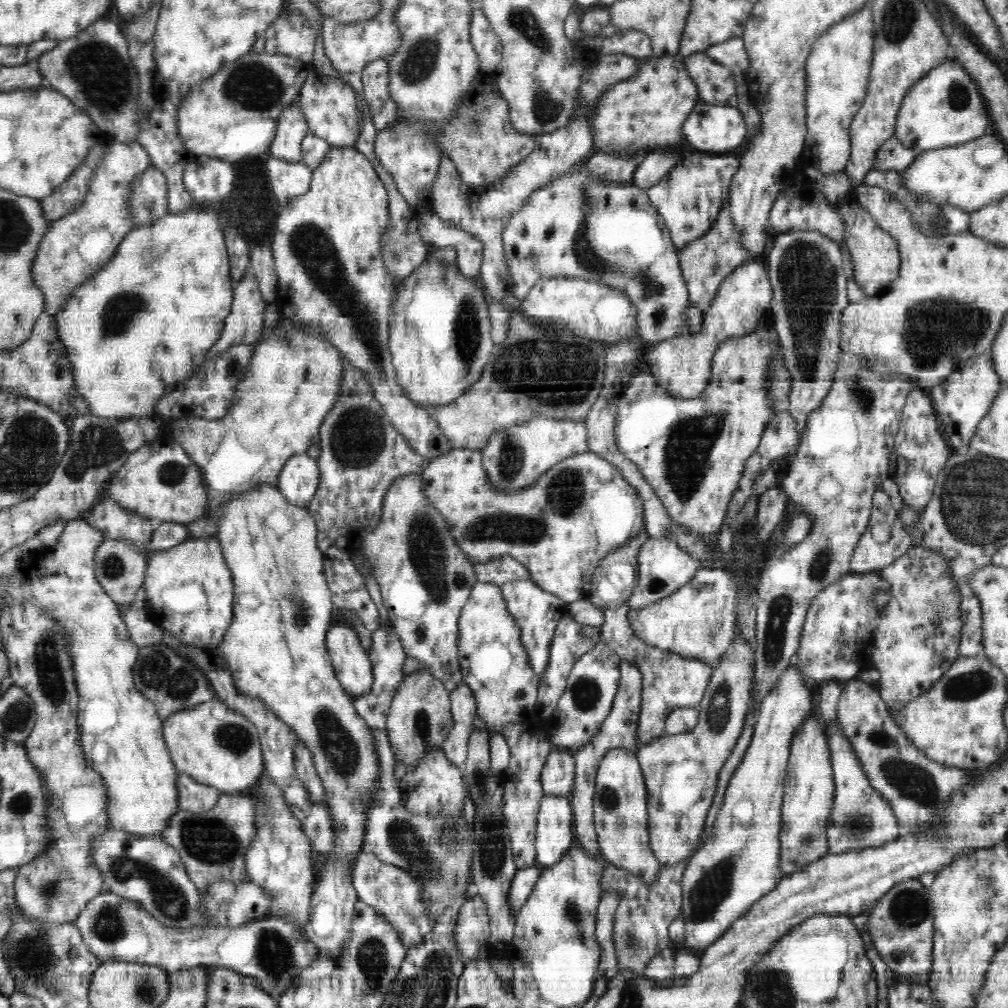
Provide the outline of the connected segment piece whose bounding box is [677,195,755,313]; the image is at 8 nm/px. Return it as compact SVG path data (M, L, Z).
M727 195L725 197L725 204L704 236L677 250L681 273L689 294L689 306L699 308L703 313L708 312L712 300L716 298L716 294L720 290L720 284L732 274L732 270L736 270L738 266L755 258L746 251L746 247L742 243L742 235L738 228L734 227L734 219L732 219L732 213L727 205L728 197Z

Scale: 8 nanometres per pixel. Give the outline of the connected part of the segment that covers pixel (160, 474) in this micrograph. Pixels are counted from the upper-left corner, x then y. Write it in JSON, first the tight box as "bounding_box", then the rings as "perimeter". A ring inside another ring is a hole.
{"bounding_box":[104,435,207,524],"perimeter":[[[166,435],[131,452],[124,466],[110,478],[104,494],[130,512],[161,522],[188,524],[207,511],[203,472],[186,451]]]}

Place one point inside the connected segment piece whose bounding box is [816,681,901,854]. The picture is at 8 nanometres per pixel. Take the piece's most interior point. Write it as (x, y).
(860, 818)

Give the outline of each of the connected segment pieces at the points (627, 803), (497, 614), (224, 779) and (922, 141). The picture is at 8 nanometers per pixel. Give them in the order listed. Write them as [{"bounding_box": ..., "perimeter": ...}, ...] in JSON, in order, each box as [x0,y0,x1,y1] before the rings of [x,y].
[{"bounding_box":[593,748,664,884],"perimeter":[[[622,748],[609,750],[599,762],[593,798],[597,841],[607,862],[636,875],[645,884],[652,884],[659,870],[664,869],[649,847],[649,803],[636,753]]]},{"bounding_box":[457,582,540,734],"perimeter":[[[476,582],[457,622],[458,664],[462,682],[475,695],[476,716],[486,723],[487,730],[493,734],[502,734],[506,724],[526,721],[531,711],[536,711],[540,684],[519,639],[520,629],[507,611],[505,602],[497,586]]]},{"bounding_box":[163,698,265,793],"perimeter":[[[218,698],[196,705],[194,708],[171,714],[163,720],[163,737],[178,773],[187,774],[196,782],[213,786],[223,793],[238,793],[253,786],[265,770],[258,729],[248,718],[230,710],[230,707]]]},{"bounding_box":[893,56,990,151],"perimeter":[[[953,56],[920,78],[902,99],[893,136],[916,151],[964,144],[980,139],[990,124],[987,103],[980,97],[969,72]]]}]

